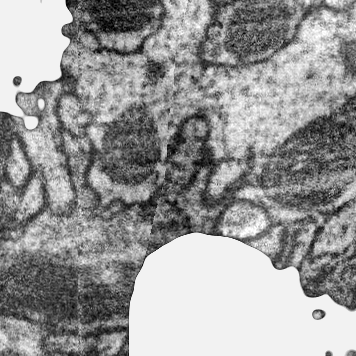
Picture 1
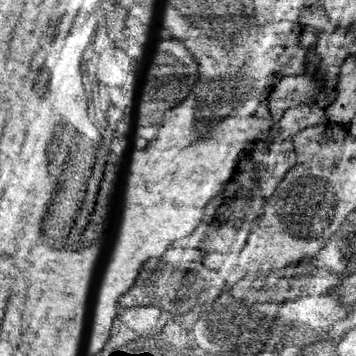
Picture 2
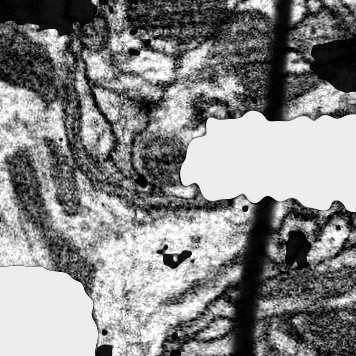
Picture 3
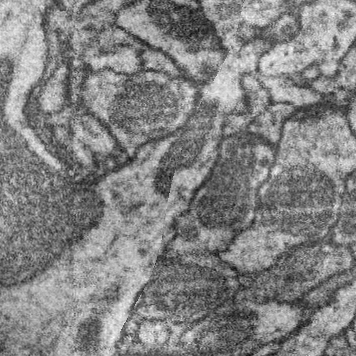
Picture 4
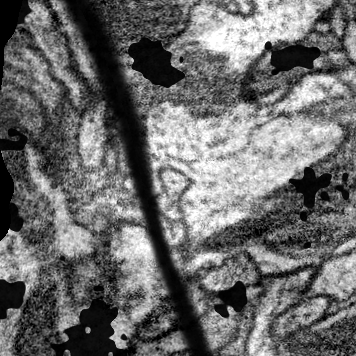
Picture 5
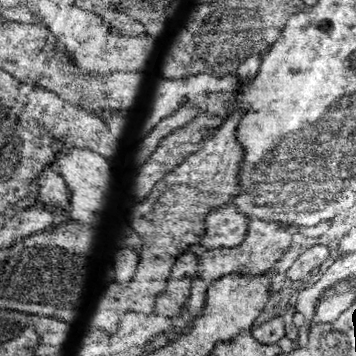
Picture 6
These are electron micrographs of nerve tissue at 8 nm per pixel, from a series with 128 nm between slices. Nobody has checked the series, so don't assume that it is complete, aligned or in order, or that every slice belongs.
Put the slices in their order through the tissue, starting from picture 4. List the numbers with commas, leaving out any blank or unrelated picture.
4, 2, 3, 5, 1, 6

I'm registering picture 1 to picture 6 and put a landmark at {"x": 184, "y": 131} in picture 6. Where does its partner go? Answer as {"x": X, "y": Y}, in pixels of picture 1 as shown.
{"x": 215, "y": 121}

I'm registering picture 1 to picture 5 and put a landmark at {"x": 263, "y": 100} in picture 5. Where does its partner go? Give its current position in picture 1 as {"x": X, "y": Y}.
{"x": 259, "y": 44}

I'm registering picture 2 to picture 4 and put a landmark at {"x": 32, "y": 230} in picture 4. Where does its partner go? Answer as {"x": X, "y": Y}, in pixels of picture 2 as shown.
{"x": 81, "y": 202}

